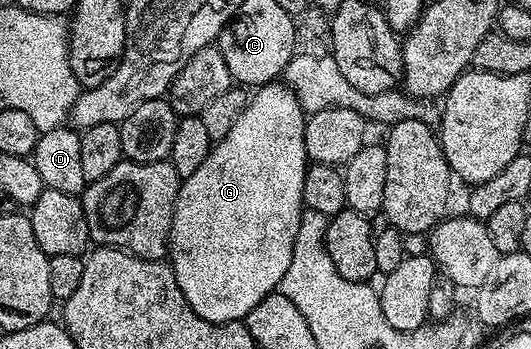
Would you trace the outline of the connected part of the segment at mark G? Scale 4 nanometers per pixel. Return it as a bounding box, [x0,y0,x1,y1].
[167,81,307,322]

